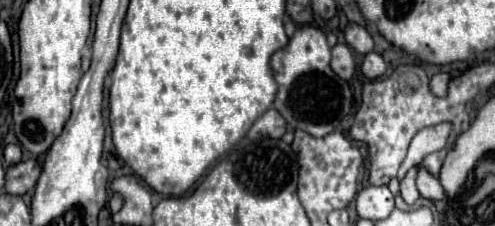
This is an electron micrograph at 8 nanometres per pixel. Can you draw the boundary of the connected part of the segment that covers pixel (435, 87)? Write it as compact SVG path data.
M438 72L432 76L430 80L430 90L432 94L436 94L438 98L444 98L444 94L448 94L448 82L452 80L450 72Z

